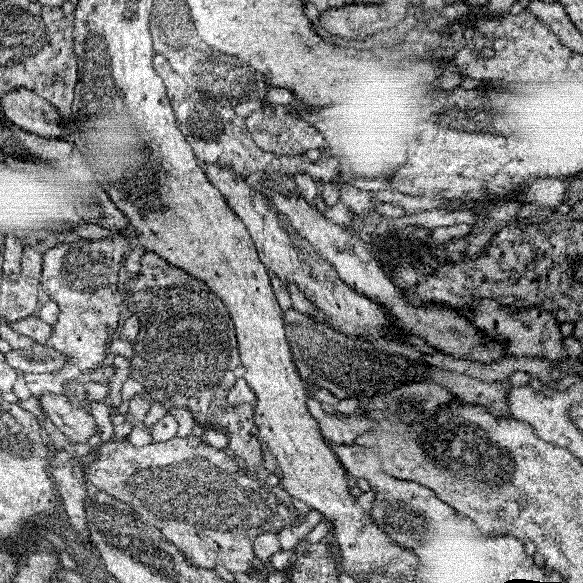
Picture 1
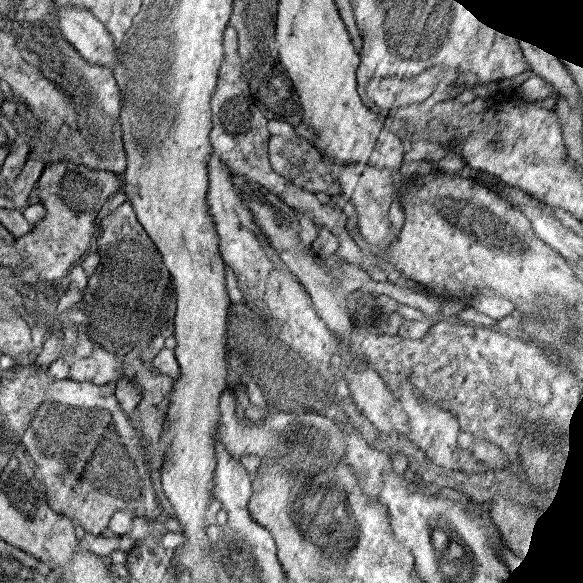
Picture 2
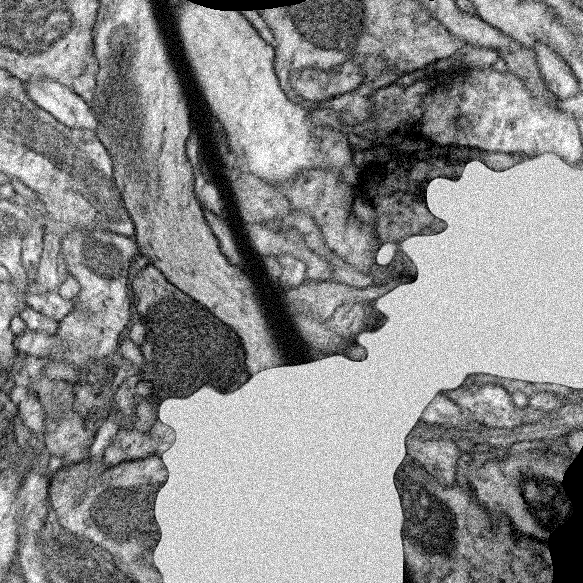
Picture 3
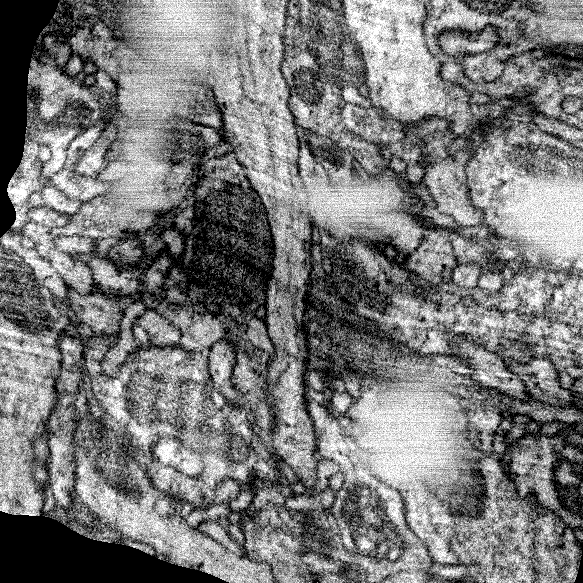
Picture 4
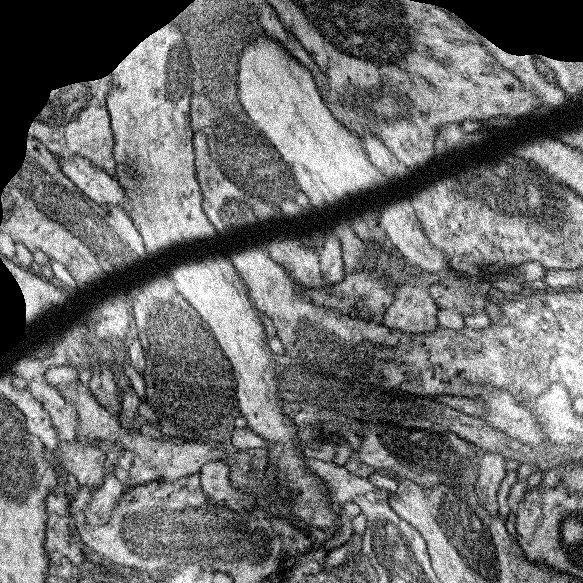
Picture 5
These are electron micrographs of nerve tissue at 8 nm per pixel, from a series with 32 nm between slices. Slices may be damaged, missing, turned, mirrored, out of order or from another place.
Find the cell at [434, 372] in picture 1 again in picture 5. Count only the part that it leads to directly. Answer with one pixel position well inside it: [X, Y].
[491, 470]

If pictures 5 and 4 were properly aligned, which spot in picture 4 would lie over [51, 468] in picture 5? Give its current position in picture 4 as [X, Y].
[65, 315]

